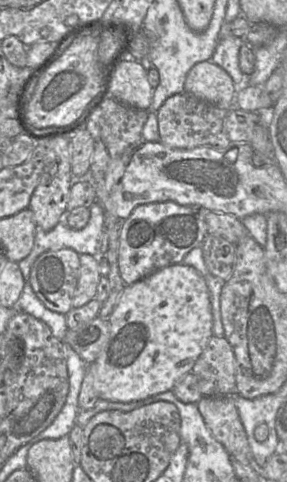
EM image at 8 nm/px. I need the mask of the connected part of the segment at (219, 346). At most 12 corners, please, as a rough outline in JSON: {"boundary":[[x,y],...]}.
{"boundary":[[212,336],[192,371],[204,397],[236,394],[236,359]]}

